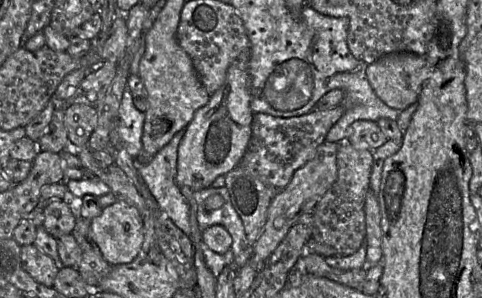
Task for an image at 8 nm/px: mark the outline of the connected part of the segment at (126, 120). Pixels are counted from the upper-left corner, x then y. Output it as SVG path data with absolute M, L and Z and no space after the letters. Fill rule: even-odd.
M126 86L122 96L117 119L117 132L129 155L136 160L142 150L142 133L145 113L133 104L129 88Z

